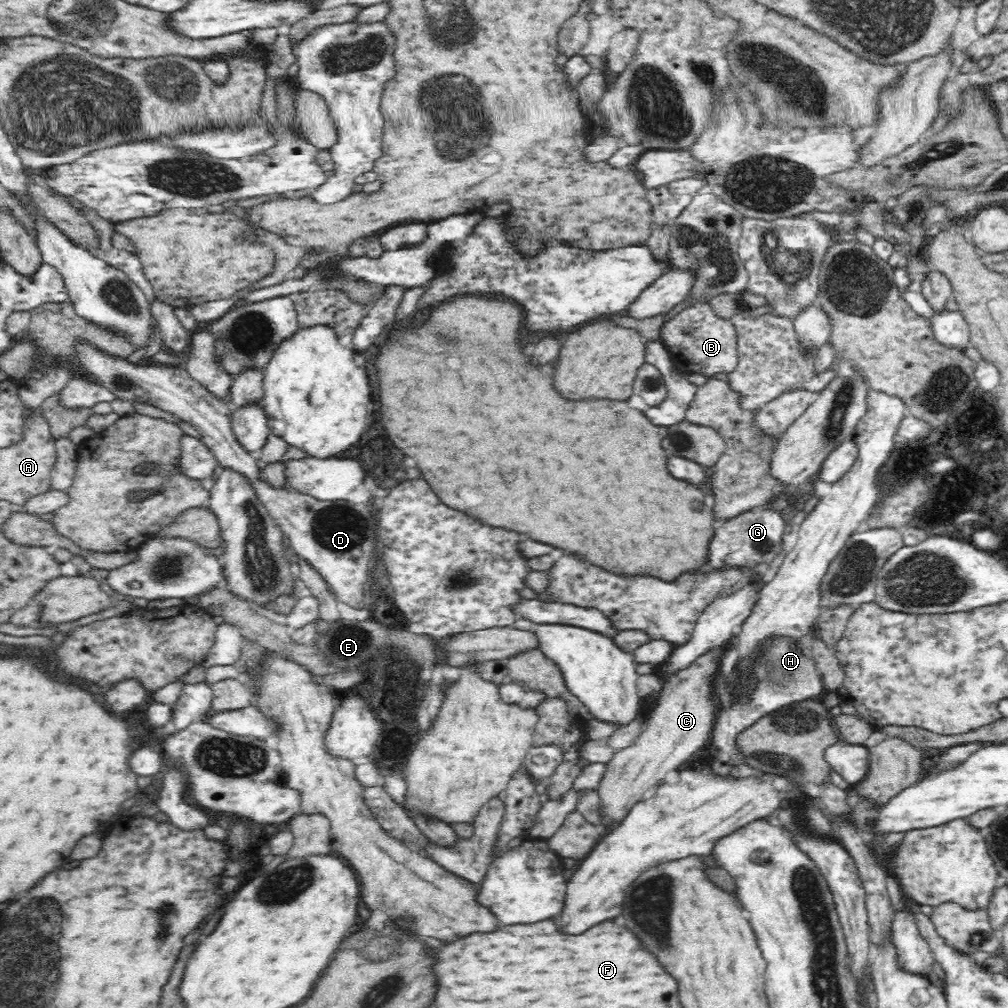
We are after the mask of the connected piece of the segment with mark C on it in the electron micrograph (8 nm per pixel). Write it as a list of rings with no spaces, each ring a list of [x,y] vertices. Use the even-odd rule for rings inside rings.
[[[703,653],[685,669],[671,674],[664,682],[654,708],[646,716],[648,726],[644,732],[639,733],[634,744],[613,754],[597,788],[600,796],[598,813],[606,831],[614,829],[634,805],[651,795],[668,772],[678,770],[680,764],[690,760],[692,754],[710,739],[715,719],[714,706],[712,700],[706,698],[712,696],[712,674],[719,668],[719,658]]]

